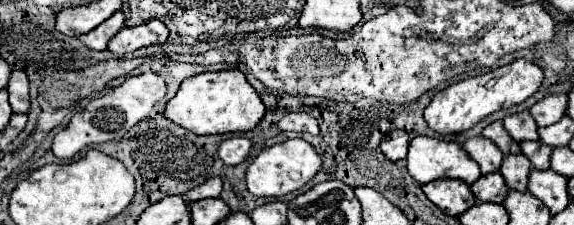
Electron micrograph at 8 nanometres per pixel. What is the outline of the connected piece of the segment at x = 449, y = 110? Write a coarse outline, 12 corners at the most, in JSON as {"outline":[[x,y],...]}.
{"outline":[[526,59],[436,93],[424,119],[462,133],[526,101],[544,73]]}

